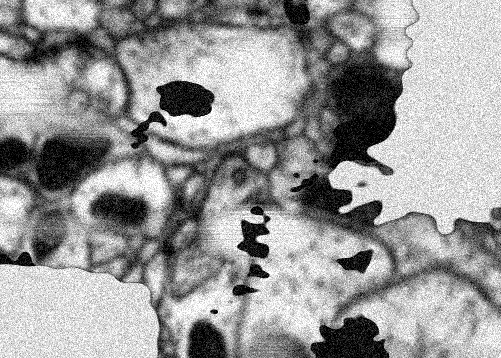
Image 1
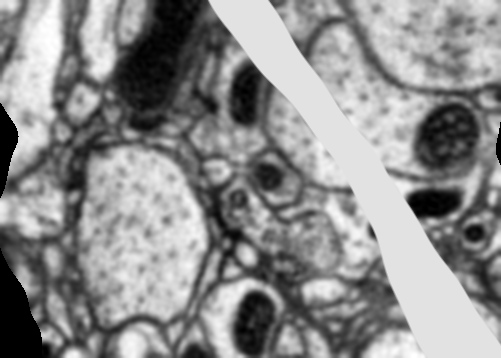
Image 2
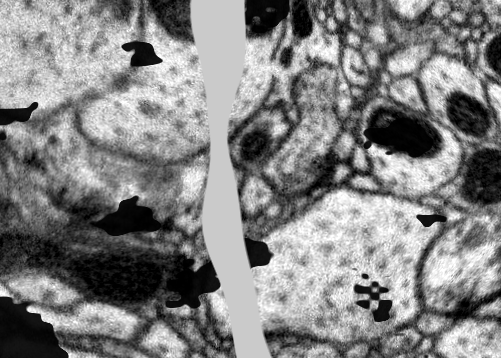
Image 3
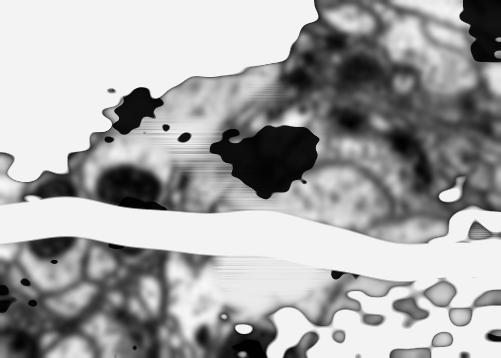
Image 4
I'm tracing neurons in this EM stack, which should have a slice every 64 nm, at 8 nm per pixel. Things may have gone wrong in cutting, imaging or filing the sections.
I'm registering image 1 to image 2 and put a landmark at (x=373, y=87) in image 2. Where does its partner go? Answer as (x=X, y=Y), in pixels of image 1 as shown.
(x=326, y=289)

